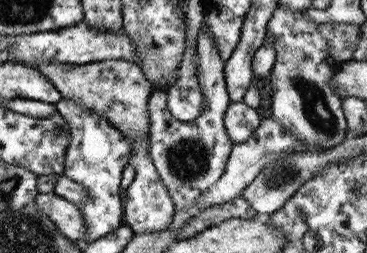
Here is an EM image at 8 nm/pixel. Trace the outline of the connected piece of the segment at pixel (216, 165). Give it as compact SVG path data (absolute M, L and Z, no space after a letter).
M204 23L198 32L196 60L197 77L204 94L204 105L197 119L190 122L176 120L167 110L165 93L162 91L154 91L147 105L151 141L149 155L167 188L176 212L188 210L193 202L222 176L234 146L224 126L224 115L231 104L224 78L225 62L220 58L216 45L204 34Z

